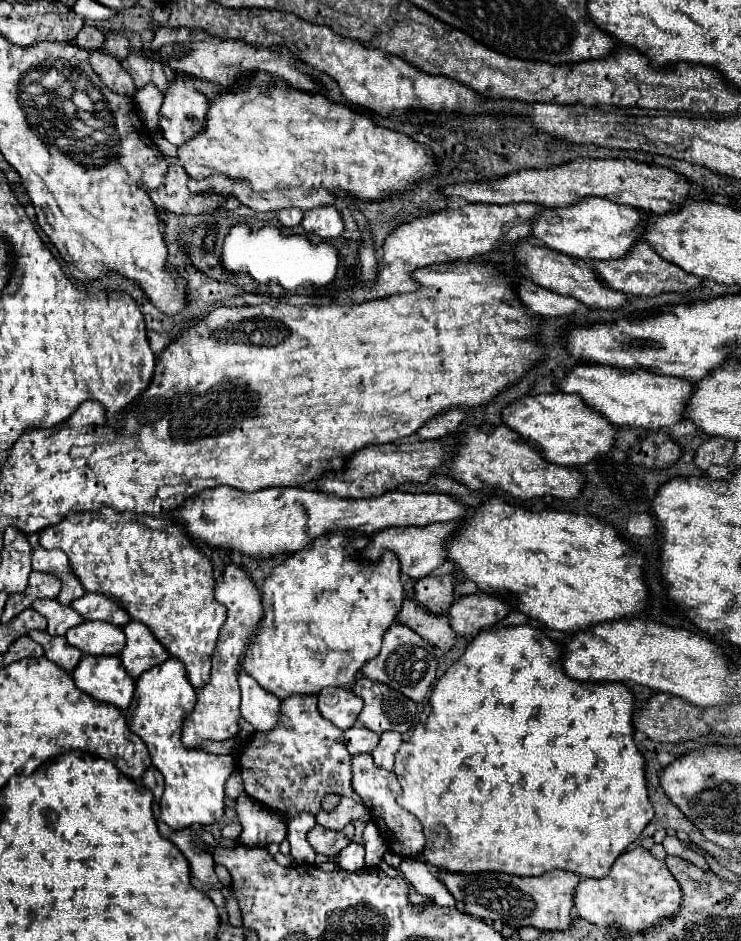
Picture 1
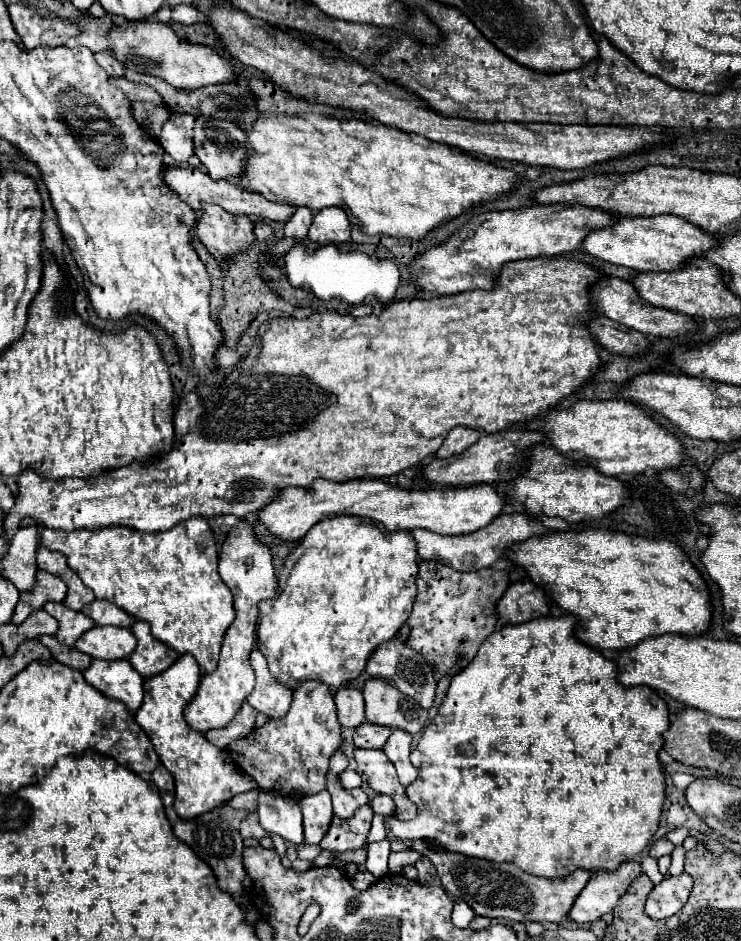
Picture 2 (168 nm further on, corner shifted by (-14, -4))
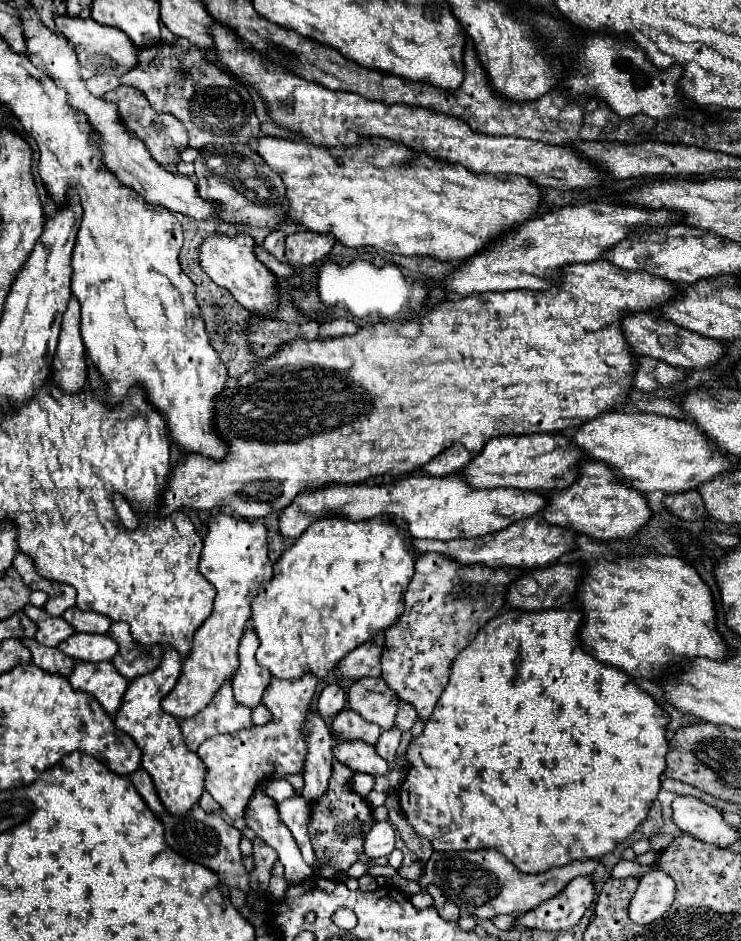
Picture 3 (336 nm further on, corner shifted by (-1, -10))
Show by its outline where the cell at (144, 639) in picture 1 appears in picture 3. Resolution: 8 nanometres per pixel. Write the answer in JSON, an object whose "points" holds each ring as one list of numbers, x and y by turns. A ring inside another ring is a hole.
{"points":[[113,622,109,636,119,644,119,652,113,658,113,666,121,676,133,680,137,676,153,672,163,658,161,646,143,646,133,640,127,622]]}

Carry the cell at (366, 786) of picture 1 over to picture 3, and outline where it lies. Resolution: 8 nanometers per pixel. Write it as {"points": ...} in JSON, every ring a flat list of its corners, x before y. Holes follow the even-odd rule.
{"points":[[347,742,343,746,335,746,335,758,349,766,355,772,363,772,369,776,387,776,389,774,389,764,375,754,373,746,367,746,365,742]]}

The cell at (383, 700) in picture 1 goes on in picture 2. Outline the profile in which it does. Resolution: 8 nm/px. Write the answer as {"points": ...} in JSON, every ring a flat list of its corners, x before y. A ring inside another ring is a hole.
{"points":[[370,678,364,688,366,720,388,726,390,730,404,730,418,734,428,724,428,710,420,708,412,698,404,696,392,682,384,678]]}

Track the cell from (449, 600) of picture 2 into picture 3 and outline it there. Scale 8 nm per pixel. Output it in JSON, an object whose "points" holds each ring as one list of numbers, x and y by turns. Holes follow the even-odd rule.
{"points":[[421,554,415,560,415,574,405,592,405,610,399,622,385,630,381,664,385,682,401,700,415,706,423,722,449,682,453,660,503,610,507,584,519,574,519,570,491,570,489,566,455,566,451,558,439,554]]}

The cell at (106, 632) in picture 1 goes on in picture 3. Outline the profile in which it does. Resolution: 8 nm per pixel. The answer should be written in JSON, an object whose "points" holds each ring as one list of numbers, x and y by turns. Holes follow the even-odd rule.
{"points":[[75,632,57,648,63,654,83,662,105,662,111,660,119,650,117,642,107,634,103,636,103,634,81,634,81,632]]}

